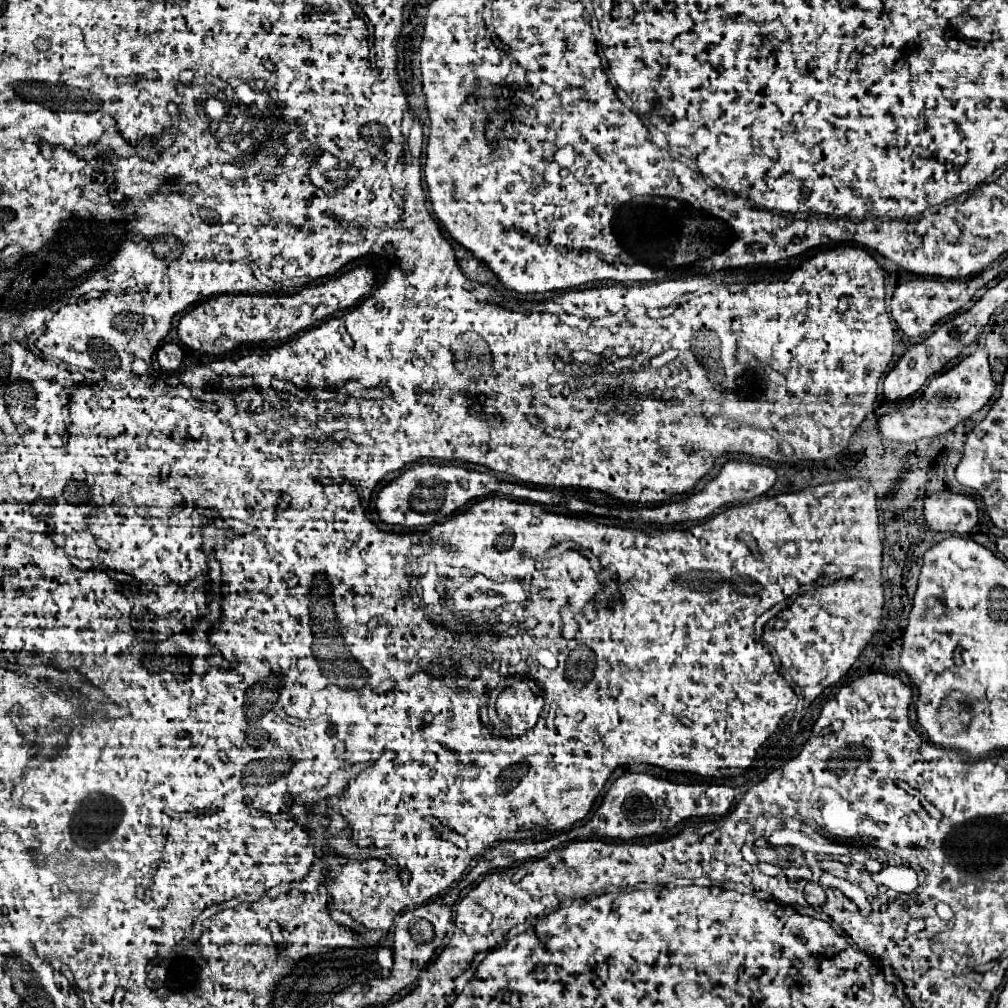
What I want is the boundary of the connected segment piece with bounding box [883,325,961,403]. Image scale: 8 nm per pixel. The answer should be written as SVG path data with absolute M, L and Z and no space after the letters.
M941 325L935 333L931 333L923 343L913 345L903 357L901 361L897 361L897 365L889 371L889 375L883 381L883 395L887 403L899 403L905 401L909 397L913 397L931 375L941 373L949 361L953 361L957 355L961 353L961 339L951 335L947 325Z

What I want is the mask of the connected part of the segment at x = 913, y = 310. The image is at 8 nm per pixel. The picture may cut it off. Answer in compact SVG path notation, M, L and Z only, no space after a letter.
M993 267L993 269L985 269L983 273L979 273L973 279L967 279L967 281L939 281L939 279L913 279L913 281L907 281L907 283L899 285L895 289L893 297L891 297L891 303L889 303L891 315L893 315L893 319L897 321L899 329L905 335L921 337L921 335L929 333L933 329L933 325L939 323L943 317L961 311L981 287L985 287L989 281L997 279L999 275L1001 275L999 267Z

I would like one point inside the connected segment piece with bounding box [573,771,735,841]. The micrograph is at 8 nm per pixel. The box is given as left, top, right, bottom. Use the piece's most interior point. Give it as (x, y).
(637, 805)

